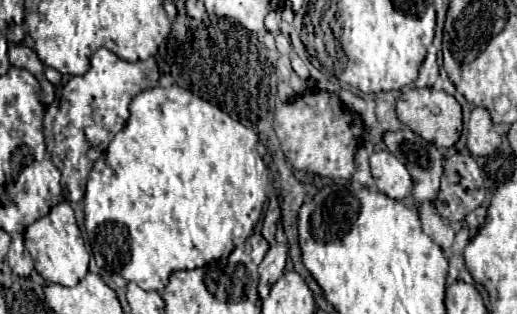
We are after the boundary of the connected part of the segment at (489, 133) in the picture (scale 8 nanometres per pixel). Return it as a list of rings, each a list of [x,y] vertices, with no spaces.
[[[473,108],[469,118],[469,134],[467,134],[467,148],[473,156],[489,156],[501,144],[501,136],[497,134],[495,126],[485,108]]]

